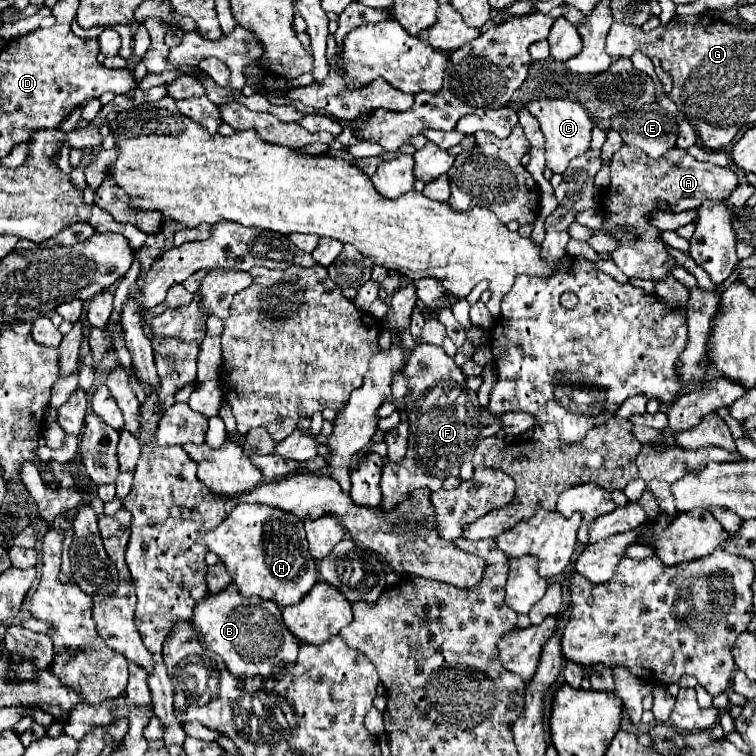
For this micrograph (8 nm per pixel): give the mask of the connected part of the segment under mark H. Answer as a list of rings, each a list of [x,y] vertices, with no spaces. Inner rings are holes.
[[[238,504],[218,528],[206,534],[206,544],[214,554],[220,556],[242,596],[260,596],[262,600],[272,600],[280,606],[292,606],[298,604],[318,582],[316,562],[314,558],[310,558],[306,534],[302,530],[302,520],[282,510],[270,510],[268,506],[258,504]]]

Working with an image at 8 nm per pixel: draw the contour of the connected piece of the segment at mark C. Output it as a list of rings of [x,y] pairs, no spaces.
[[[534,98],[532,102],[526,104],[526,108],[538,118],[540,126],[542,126],[542,134],[544,134],[544,148],[546,148],[546,166],[554,172],[554,174],[562,174],[570,160],[584,154],[590,148],[590,136],[592,136],[592,128],[594,122],[592,118],[586,114],[586,110],[582,110],[582,106],[578,106],[578,102],[572,102],[570,98]]]

